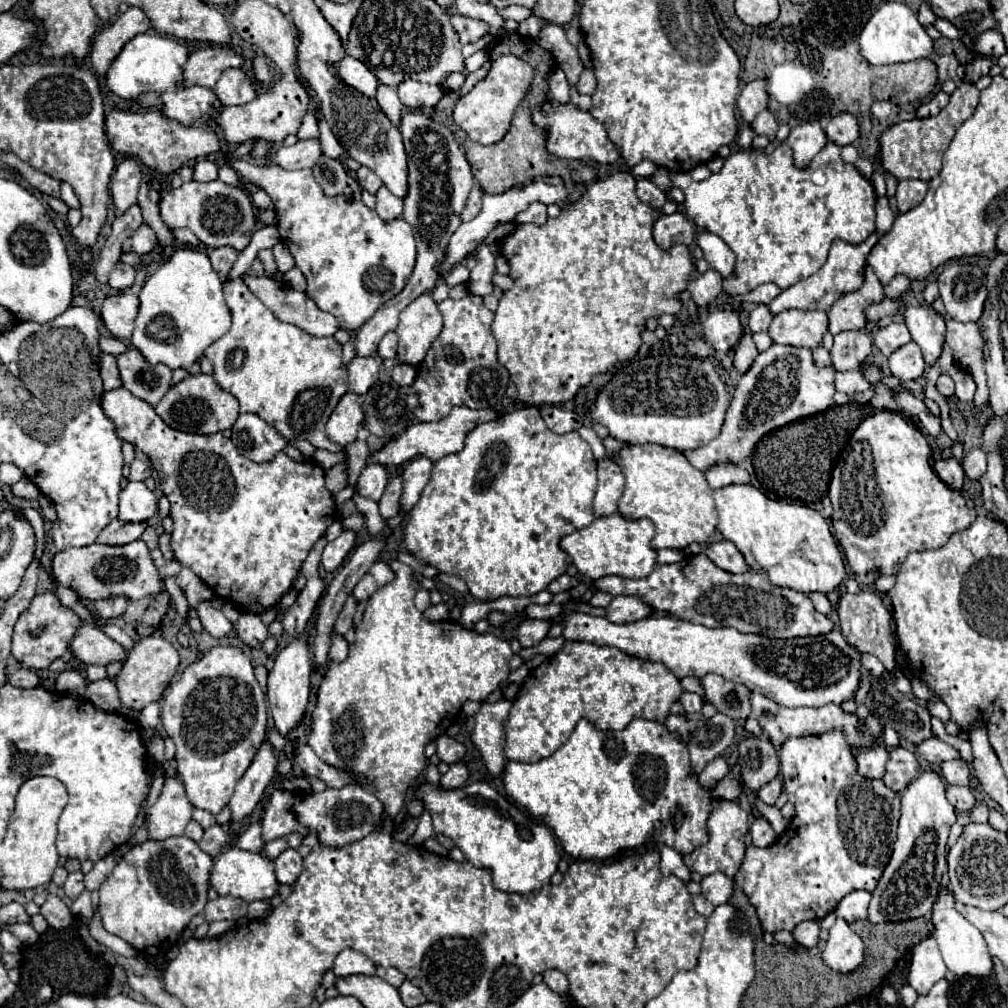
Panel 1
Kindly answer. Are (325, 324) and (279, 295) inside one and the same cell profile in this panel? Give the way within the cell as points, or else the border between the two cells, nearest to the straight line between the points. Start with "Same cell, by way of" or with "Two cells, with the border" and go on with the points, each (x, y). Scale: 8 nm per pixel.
Same cell, by way of (315, 324), (286, 310)

